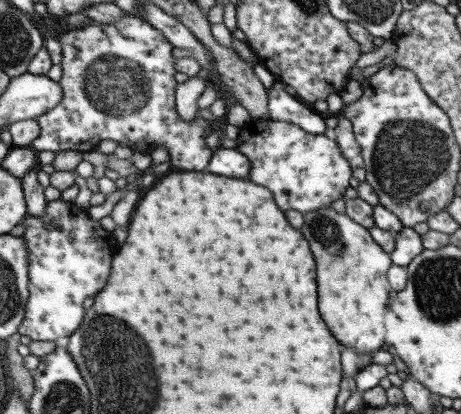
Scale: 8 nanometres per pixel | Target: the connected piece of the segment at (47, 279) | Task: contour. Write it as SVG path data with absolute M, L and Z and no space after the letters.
M62 198L45 206L45 213L41 217L28 213L22 219L22 223L25 226L22 238L28 249L29 297L18 334L27 335L33 341L56 341L59 337L69 337L84 321L83 301L87 297L99 294L107 283L107 275L111 271L111 259L113 253L117 251L117 241L113 233L105 231L99 220L92 219L87 214L86 209L79 207L73 201L66 202Z

